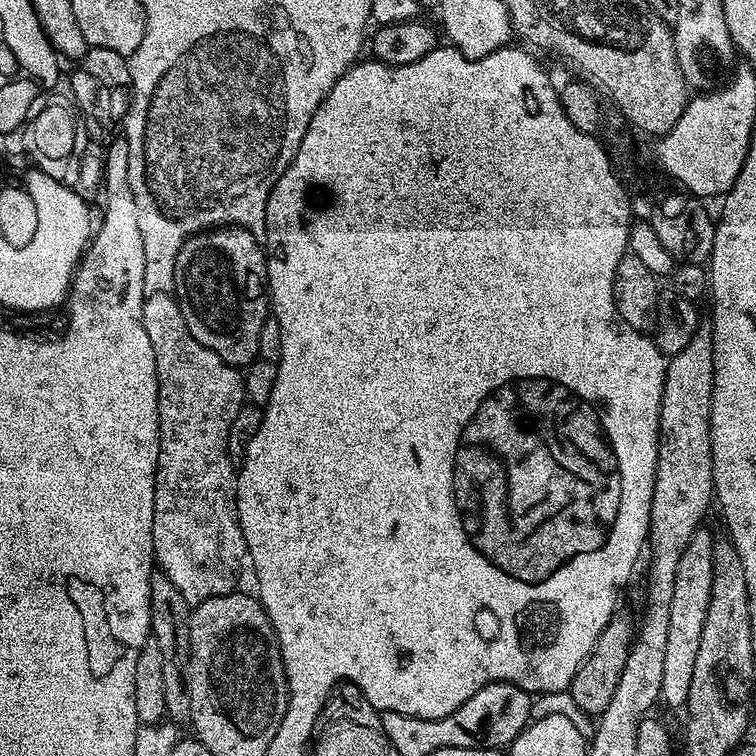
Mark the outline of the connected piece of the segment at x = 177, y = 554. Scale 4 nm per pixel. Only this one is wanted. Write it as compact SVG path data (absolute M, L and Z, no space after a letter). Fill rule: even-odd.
M149 292L144 297L142 306L142 326L146 326L146 335L150 337L150 346L154 346L154 358L156 359L156 381L158 382L158 418L160 419L160 453L158 454L158 466L156 467L156 485L154 486L154 530L152 531L152 541L154 550L152 555L159 571L165 572L178 586L178 594L186 598L189 606L201 604L204 600L209 600L215 596L224 596L237 587L236 575L240 572L240 567L245 567L246 553L248 547L242 534L240 519L236 513L236 474L237 469L234 467L231 458L228 456L228 435L230 434L230 422L234 422L238 410L244 407L246 397L244 395L244 377L241 369L236 368L233 364L228 364L214 350L202 346L190 334L186 326L186 318L182 318L180 304L175 295L167 292Z

